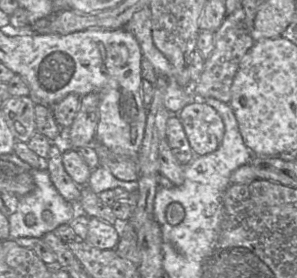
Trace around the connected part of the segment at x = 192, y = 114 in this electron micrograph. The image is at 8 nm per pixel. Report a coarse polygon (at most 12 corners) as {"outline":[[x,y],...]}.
{"outline":[[203,100],[178,113],[195,156],[224,137],[219,113]]}

